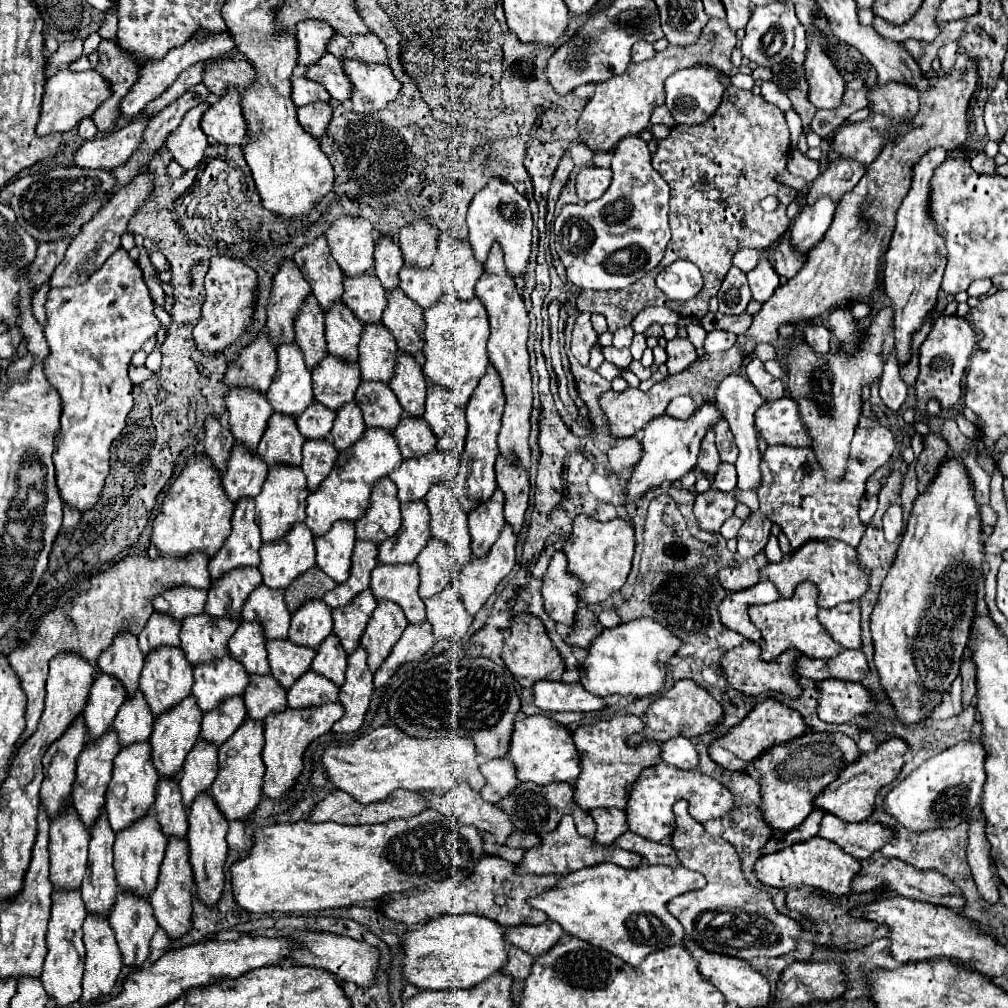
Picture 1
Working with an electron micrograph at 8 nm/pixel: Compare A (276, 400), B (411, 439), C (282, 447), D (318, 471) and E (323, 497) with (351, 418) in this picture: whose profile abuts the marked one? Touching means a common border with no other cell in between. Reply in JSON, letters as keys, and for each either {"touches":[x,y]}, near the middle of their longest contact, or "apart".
{"A":"apart","B":"apart","C":"apart","D":{"touches":[333,444]},"E":{"touches":[354,441]}}

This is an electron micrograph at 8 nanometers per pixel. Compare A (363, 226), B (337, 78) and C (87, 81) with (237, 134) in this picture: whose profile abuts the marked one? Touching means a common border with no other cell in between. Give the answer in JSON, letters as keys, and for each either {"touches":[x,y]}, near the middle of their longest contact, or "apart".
{"A":"apart","B":"apart","C":"apart"}

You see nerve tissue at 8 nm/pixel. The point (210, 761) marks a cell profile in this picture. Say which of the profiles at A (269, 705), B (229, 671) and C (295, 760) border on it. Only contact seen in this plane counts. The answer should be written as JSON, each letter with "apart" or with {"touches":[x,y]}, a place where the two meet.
{"A":"apart","B":"apart","C":"apart"}

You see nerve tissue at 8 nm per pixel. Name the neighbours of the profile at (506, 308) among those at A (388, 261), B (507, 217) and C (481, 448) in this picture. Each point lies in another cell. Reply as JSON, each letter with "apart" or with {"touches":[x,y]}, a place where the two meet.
{"A":"apart","B":{"touches":[503,257]},"C":{"touches":[504,404]}}

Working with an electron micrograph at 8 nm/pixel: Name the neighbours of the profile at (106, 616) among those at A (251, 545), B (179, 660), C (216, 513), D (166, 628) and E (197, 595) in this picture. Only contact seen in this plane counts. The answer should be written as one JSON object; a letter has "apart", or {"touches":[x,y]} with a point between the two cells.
{"A":{"touches":[208,569]},"B":"apart","C":{"touches":[187,554]},"D":{"touches":[145,624]},"E":{"touches":[175,586]}}

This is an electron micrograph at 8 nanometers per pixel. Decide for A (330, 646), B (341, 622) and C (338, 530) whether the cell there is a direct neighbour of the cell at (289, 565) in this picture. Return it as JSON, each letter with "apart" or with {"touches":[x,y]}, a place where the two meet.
{"A":"apart","B":"apart","C":{"touches":[314,550]}}

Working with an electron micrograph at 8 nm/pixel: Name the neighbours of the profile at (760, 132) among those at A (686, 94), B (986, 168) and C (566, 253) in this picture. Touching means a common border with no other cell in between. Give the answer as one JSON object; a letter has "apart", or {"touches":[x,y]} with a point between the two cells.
{"A":{"touches":[706,119]},"B":"apart","C":{"touches":[666,245]}}

